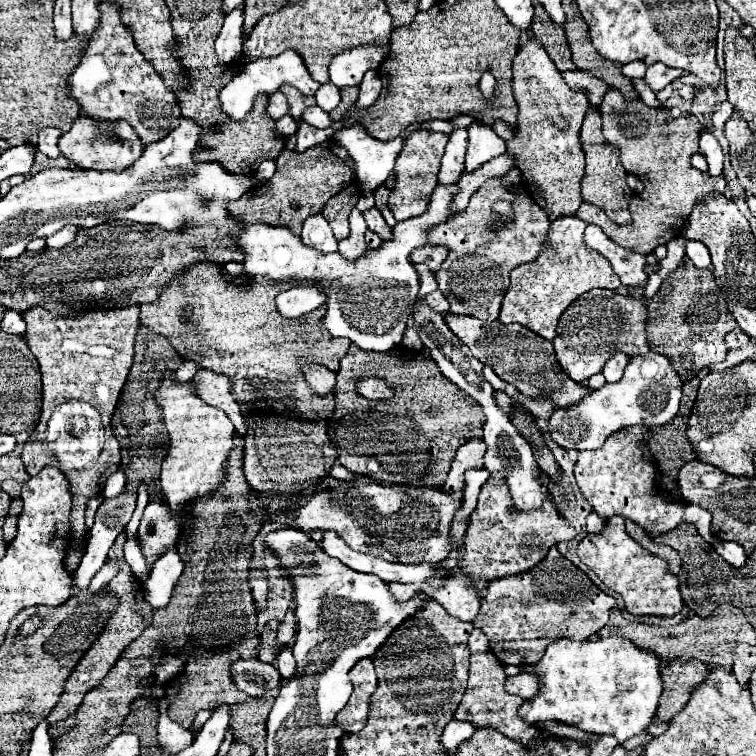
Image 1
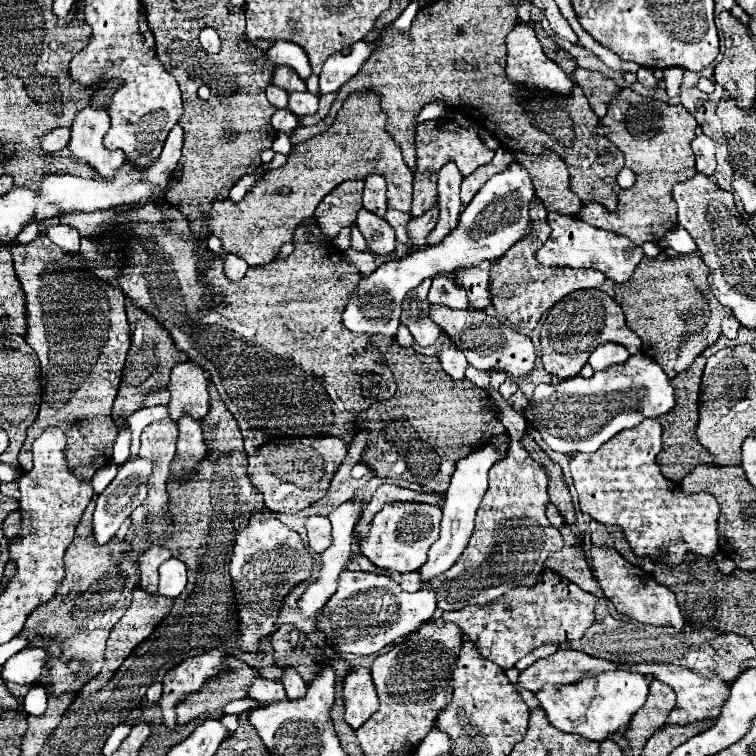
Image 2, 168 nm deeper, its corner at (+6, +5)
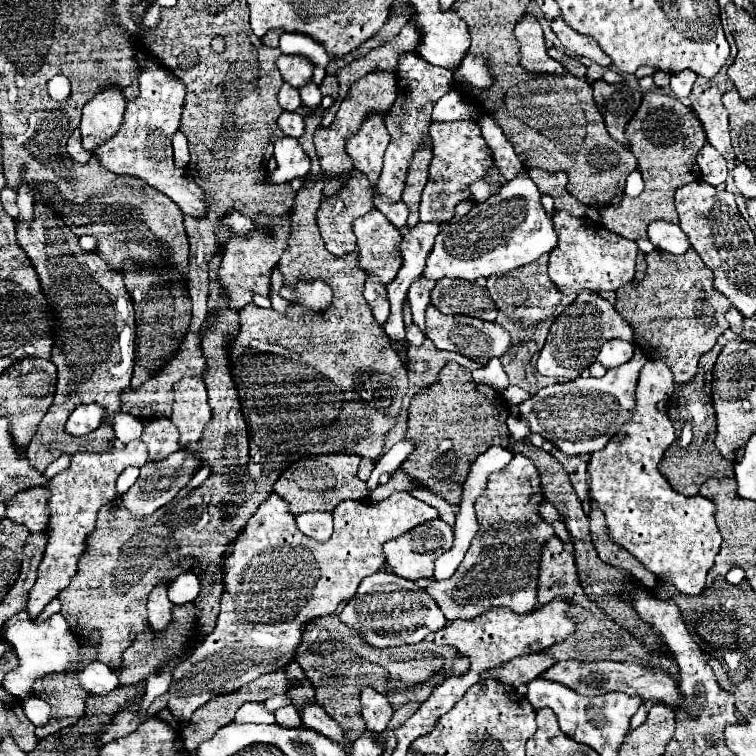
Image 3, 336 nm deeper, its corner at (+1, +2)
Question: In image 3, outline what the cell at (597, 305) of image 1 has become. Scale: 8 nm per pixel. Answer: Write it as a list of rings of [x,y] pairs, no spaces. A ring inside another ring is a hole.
[[[582,291],[574,303],[570,303],[552,323],[548,339],[544,343],[544,349],[540,351],[536,369],[540,375],[552,377],[552,379],[574,379],[584,369],[588,369],[598,355],[600,345],[604,345],[610,339],[624,339],[634,341],[630,325],[620,317],[620,313],[598,293]]]

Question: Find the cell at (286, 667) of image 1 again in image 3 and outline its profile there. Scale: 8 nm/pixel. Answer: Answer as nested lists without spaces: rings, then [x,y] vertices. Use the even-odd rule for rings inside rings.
[[[308,703],[308,705],[304,707],[304,711],[302,711],[302,723],[304,723],[306,727],[310,727],[310,729],[322,733],[324,737],[330,737],[332,741],[338,741],[338,745],[344,745],[346,751],[352,749],[352,743],[346,743],[346,739],[344,739],[342,727],[340,727],[334,719],[330,719],[320,705]]]

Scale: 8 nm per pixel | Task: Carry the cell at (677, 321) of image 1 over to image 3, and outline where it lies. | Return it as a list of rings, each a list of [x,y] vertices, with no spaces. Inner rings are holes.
[[[690,247],[684,255],[654,249],[646,255],[646,275],[638,285],[624,285],[616,291],[616,311],[632,325],[636,345],[648,359],[666,361],[676,383],[686,383],[698,369],[698,359],[710,351],[716,339],[728,329],[726,311],[730,301],[714,289],[714,275]]]

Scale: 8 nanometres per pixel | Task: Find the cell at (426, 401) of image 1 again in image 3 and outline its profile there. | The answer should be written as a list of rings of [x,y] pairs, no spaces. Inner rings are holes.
[[[448,363],[442,369],[436,385],[412,397],[406,439],[414,441],[416,451],[402,463],[402,469],[416,477],[426,489],[440,493],[448,503],[458,505],[462,497],[462,485],[468,477],[474,457],[482,455],[494,445],[504,447],[508,443],[508,417],[510,407],[502,395],[488,385],[476,385],[470,371],[458,363]],[[446,441],[452,443],[448,451],[442,445]]]

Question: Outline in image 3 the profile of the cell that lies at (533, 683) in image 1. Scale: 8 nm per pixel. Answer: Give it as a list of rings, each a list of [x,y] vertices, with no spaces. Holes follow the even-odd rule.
[[[560,661],[560,663],[554,663],[542,677],[556,681],[556,683],[562,683],[580,695],[602,695],[602,693],[610,693],[610,691],[622,691],[622,693],[632,695],[632,697],[638,695],[644,703],[646,701],[674,703],[676,707],[680,707],[684,701],[676,681],[668,673],[664,673],[660,669],[646,669],[646,667],[640,667],[636,663],[628,663],[628,661],[626,663],[616,663],[616,661],[594,661],[594,663]]]

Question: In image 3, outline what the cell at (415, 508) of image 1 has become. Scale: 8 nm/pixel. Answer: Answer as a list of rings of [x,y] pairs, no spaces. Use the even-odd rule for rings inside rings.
[[[432,519],[424,525],[418,525],[416,529],[408,531],[406,535],[392,539],[384,545],[384,553],[386,553],[386,565],[400,577],[416,581],[416,579],[428,579],[434,575],[434,561],[446,553],[448,549],[452,549],[452,529],[448,523],[444,523],[442,519]]]

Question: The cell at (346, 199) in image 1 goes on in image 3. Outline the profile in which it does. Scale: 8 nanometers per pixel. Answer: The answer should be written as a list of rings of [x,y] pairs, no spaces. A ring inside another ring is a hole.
[[[354,169],[350,175],[350,181],[336,195],[324,197],[320,203],[320,209],[316,213],[316,225],[320,229],[320,235],[324,239],[326,249],[330,253],[334,253],[336,257],[342,257],[342,255],[348,255],[350,251],[354,251],[356,249],[356,237],[352,231],[352,223],[356,217],[366,215],[372,207],[374,207],[372,205],[372,187],[368,183],[368,177]]]

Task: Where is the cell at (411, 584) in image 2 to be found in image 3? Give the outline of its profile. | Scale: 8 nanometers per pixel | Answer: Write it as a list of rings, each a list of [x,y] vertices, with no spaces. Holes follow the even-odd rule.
[[[514,455],[504,471],[488,477],[488,485],[474,505],[480,529],[464,561],[450,579],[432,579],[426,587],[426,593],[438,603],[448,621],[470,621],[494,607],[508,607],[514,613],[530,613],[534,609],[540,551],[554,535],[554,529],[538,515],[542,499],[538,471],[532,459],[524,455]]]

